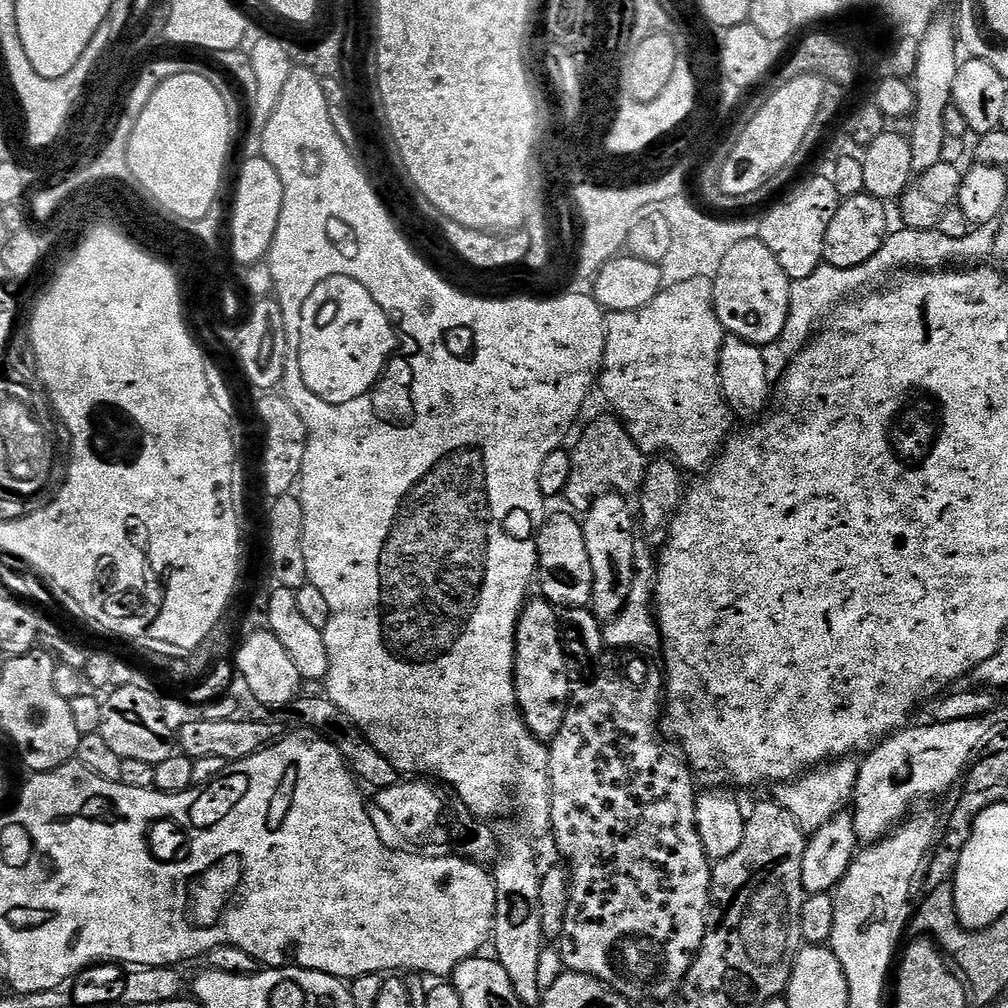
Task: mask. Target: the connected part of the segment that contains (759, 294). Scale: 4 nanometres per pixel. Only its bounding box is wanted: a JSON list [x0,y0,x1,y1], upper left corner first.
[712,250,794,346]

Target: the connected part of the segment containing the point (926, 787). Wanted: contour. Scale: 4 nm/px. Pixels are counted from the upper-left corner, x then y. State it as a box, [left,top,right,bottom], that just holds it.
[851,718,994,846]

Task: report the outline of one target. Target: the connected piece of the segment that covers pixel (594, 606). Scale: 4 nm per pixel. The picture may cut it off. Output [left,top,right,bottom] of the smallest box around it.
[582,494,638,622]

